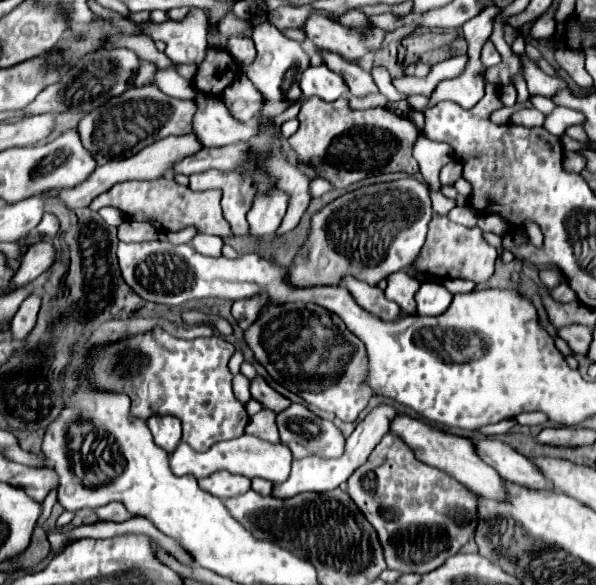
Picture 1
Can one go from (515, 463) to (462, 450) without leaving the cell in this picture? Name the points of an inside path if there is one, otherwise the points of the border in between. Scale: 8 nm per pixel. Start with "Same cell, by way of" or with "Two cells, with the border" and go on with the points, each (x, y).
Two cells, with the border (467, 439), (473, 442), (476, 454), (488, 466), (495, 468), (496, 472), (499, 472), (503, 479)

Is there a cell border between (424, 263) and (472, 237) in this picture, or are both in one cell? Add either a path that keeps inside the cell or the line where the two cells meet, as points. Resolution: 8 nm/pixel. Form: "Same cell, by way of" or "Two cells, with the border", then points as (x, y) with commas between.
Same cell, by way of (429, 261)

